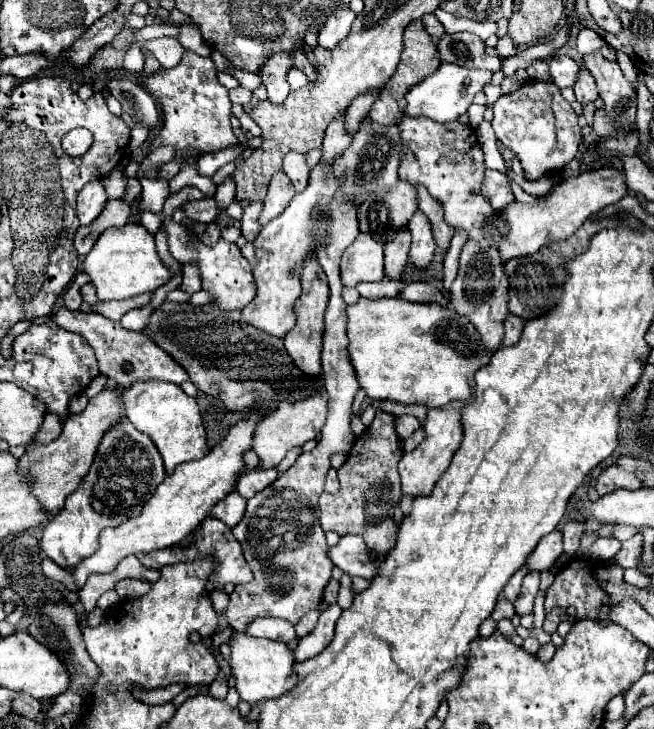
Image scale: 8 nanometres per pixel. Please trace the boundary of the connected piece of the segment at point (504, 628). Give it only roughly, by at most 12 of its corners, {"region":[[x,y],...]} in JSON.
{"region":[[509,619],[497,623],[497,629],[513,644],[521,646],[523,639]]}

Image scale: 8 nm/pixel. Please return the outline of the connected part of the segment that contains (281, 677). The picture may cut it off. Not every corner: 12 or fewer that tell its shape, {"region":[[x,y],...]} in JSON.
{"region":[[232,634],[240,700],[280,698],[296,684],[284,642]]}

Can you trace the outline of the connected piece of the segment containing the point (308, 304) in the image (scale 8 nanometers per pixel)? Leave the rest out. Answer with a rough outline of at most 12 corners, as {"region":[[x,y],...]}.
{"region":[[316,254],[302,266],[296,326],[284,346],[308,376],[320,374],[330,290]]}

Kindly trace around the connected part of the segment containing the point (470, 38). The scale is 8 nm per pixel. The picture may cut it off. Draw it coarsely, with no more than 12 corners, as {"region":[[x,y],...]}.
{"region":[[470,32],[446,34],[440,60],[498,72],[502,60],[484,52]]}

